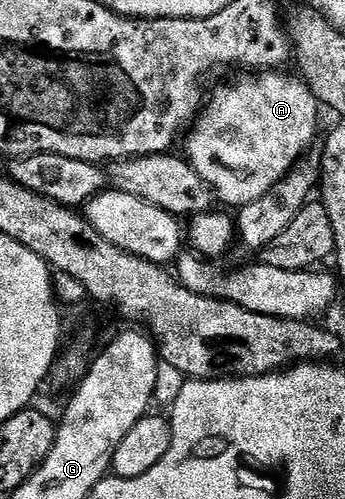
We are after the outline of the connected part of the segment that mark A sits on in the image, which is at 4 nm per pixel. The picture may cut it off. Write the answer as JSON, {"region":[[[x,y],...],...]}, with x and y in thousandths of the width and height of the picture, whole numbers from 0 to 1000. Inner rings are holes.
{"region":[[[754,142],[693,146],[672,166],[646,166],[623,184],[597,192],[562,246],[539,265],[542,307],[536,319],[580,351],[612,383],[670,413],[707,415],[722,403],[745,403],[803,363],[823,359],[881,317],[878,301],[913,279],[925,255],[930,208],[893,168],[864,156],[843,158],[832,142]]]}

